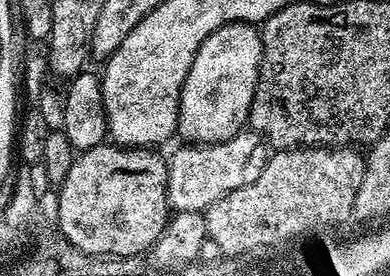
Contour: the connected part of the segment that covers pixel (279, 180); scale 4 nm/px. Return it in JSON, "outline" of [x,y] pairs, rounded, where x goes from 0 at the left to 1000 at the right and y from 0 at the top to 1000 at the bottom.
{"outline":[[[905,529],[733,536],[692,562],[674,630],[644,674],[613,674],[526,757],[533,866],[562,891],[569,931],[636,931],[679,884],[708,884],[733,859],[800,859],[800,841],[854,826],[905,783],[910,703],[931,659],[936,565]]]}

